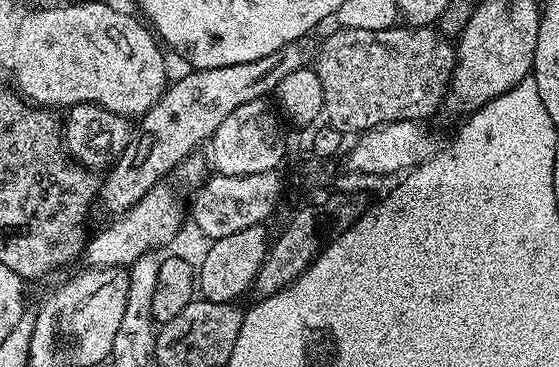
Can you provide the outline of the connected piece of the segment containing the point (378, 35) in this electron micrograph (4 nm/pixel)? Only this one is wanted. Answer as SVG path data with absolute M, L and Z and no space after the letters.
M392 26L381 30L353 30L352 28L336 27L335 32L331 32L323 40L323 45L317 48L317 55L313 60L313 69L320 79L321 89L324 95L323 111L328 125L335 127L341 133L362 134L377 128L381 124L394 122L397 120L413 120L416 122L427 122L427 119L434 114L438 108L442 109L445 104L445 97L451 87L451 75L455 69L455 48L448 37L440 34L434 27L416 28L414 26Z

